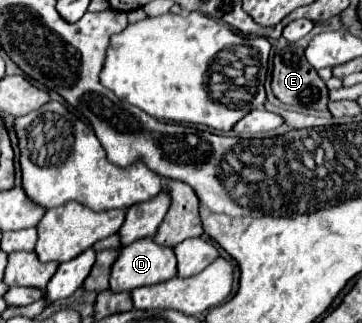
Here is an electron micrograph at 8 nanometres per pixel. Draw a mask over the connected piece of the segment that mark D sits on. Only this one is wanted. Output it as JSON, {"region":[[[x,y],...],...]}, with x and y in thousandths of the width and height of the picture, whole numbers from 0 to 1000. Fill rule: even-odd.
{"region":[[[395,734],[345,759],[307,827],[307,901],[362,901],[373,889],[450,876],[489,851],[478,771],[434,759],[423,734]]]}

